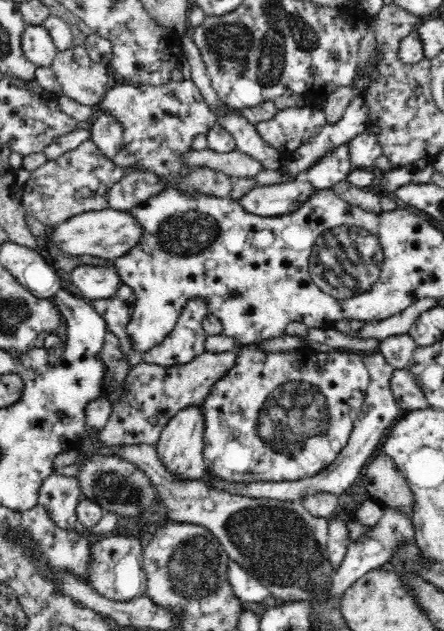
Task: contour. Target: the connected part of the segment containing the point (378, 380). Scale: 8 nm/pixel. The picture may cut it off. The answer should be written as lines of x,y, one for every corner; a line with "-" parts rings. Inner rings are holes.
380,352
365,355
363,357
363,363
369,370
371,381
369,382
362,408
354,421
354,428
349,436
347,445
331,462
332,464
322,473
297,481
253,482
246,484
231,483
224,479
214,479
213,483
208,483
212,487
225,490
230,494
238,494
250,498
270,498
284,501
301,500
304,494
312,494
312,492
329,492
330,494
336,495
346,492
346,490
356,482
356,478
360,476
360,470
362,470
364,464
367,464
366,462
369,462
375,456
378,444
380,444
380,440
382,440
382,432
386,434
386,432
392,428
395,421
404,414
398,406
390,386
390,379
395,368
388,364
386,357

